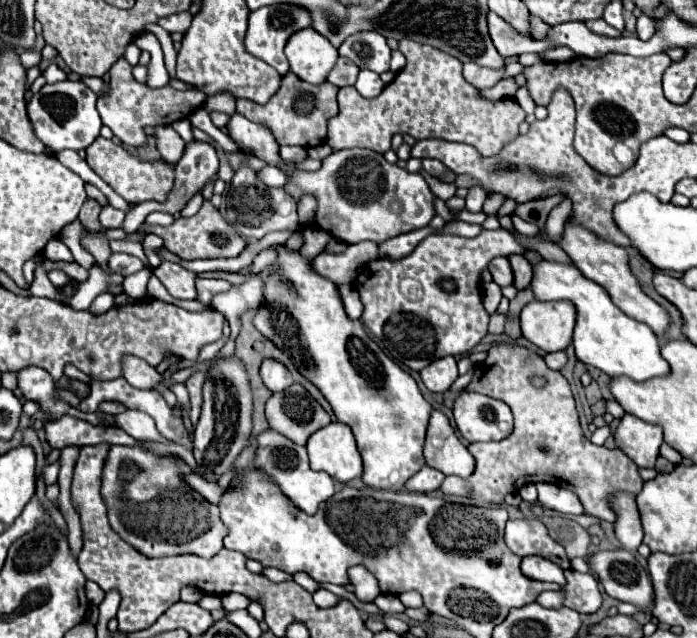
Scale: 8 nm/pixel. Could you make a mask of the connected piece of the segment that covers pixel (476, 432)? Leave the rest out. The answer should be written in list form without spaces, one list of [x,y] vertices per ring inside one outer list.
[[[460,393],[460,397],[454,401],[454,421],[462,437],[470,443],[474,441],[500,441],[512,433],[512,411],[510,407],[500,401],[492,399],[482,393]]]

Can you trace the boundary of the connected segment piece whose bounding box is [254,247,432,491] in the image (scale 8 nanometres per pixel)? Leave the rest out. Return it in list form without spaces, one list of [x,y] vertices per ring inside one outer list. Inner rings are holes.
[[[284,247],[278,249],[276,259],[278,271],[272,273],[266,281],[266,301],[256,311],[254,325],[256,329],[270,337],[280,349],[292,355],[296,367],[302,375],[306,375],[328,399],[332,411],[338,421],[350,425],[358,451],[362,455],[364,471],[362,481],[378,491],[402,491],[406,481],[416,475],[424,467],[424,439],[428,431],[428,419],[432,413],[432,405],[422,397],[418,383],[410,373],[400,369],[364,331],[360,321],[348,319],[344,313],[342,301],[338,297],[336,285],[310,269],[310,261],[300,257],[298,251],[288,251]]]

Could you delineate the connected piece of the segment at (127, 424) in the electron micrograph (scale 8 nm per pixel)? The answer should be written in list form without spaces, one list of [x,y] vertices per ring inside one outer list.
[[[124,411],[120,415],[114,415],[116,417],[116,425],[120,429],[124,429],[128,435],[132,435],[134,439],[146,439],[146,441],[162,441],[162,443],[172,443],[168,439],[164,439],[154,421],[146,415],[146,413],[140,413],[140,411]]]

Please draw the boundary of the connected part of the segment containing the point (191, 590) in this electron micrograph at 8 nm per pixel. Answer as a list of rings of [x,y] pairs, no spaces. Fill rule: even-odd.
[[[184,585],[182,591],[180,591],[180,599],[182,599],[182,601],[198,603],[202,597],[204,597],[204,593],[202,593],[198,587],[192,587],[192,585]]]

